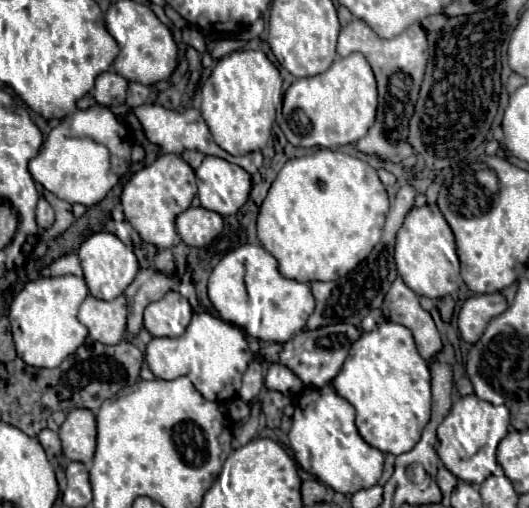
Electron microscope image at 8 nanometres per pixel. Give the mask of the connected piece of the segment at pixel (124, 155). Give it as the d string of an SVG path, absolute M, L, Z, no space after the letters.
M95 104L63 118L59 126L49 132L39 154L29 162L29 172L35 182L57 198L71 204L95 206L127 172L134 143L130 130L117 120L111 108Z

